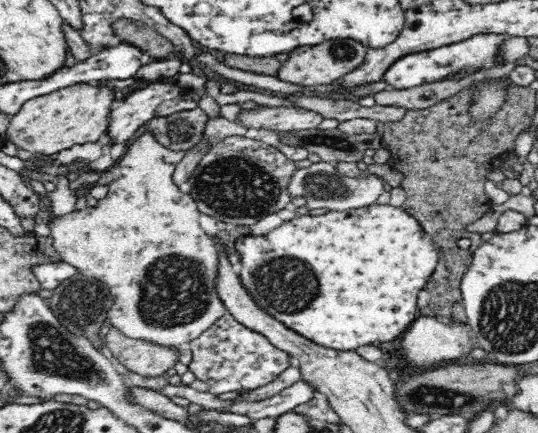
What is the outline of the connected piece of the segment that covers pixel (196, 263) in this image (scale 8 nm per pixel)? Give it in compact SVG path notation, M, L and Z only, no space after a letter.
M151 131L146 132L116 162L116 180L108 185L108 195L96 206L75 210L56 219L47 215L53 247L61 261L72 265L82 275L104 282L112 292L114 303L107 313L108 324L116 327L125 338L140 339L178 351L203 335L227 313L215 286L220 265L217 240L209 237L200 226L196 201L178 188L172 179L176 165L186 152L168 149L158 143Z

